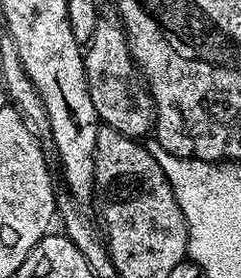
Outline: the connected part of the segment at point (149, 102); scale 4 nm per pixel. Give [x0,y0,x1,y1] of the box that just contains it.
[82,20,154,139]

